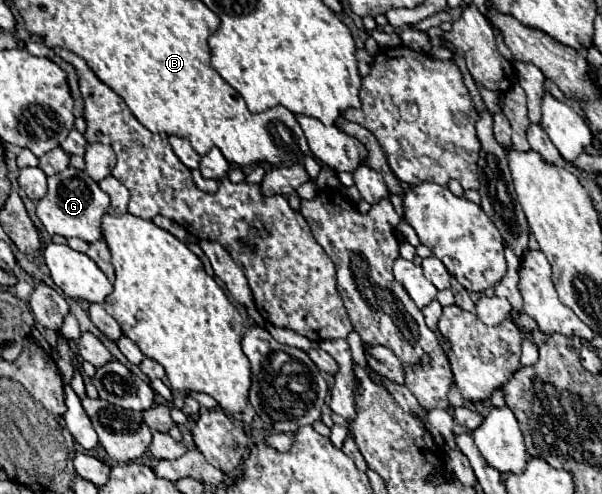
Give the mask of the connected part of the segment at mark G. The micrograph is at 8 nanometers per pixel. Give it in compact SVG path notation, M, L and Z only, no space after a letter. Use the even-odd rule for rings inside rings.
M69 166L67 170L49 176L49 190L47 196L37 204L37 216L51 236L53 234L61 234L65 238L77 236L91 244L103 238L101 218L105 216L107 208L109 208L109 196L99 188L99 184L87 172Z

